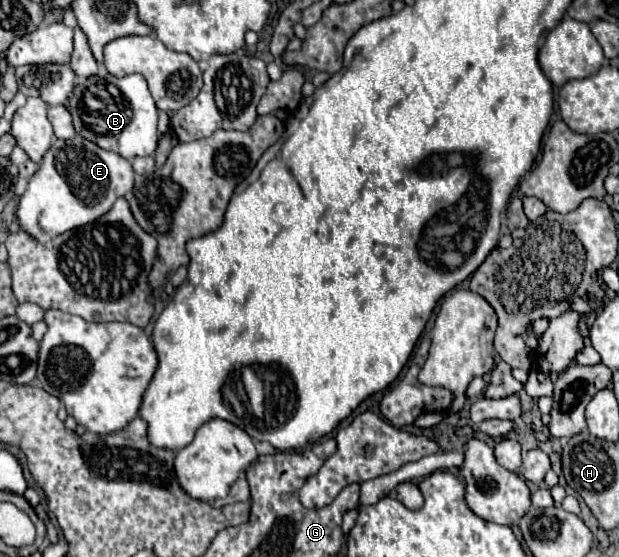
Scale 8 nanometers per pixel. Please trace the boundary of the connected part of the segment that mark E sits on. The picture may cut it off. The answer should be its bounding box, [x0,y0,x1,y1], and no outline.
[17,135,135,243]

